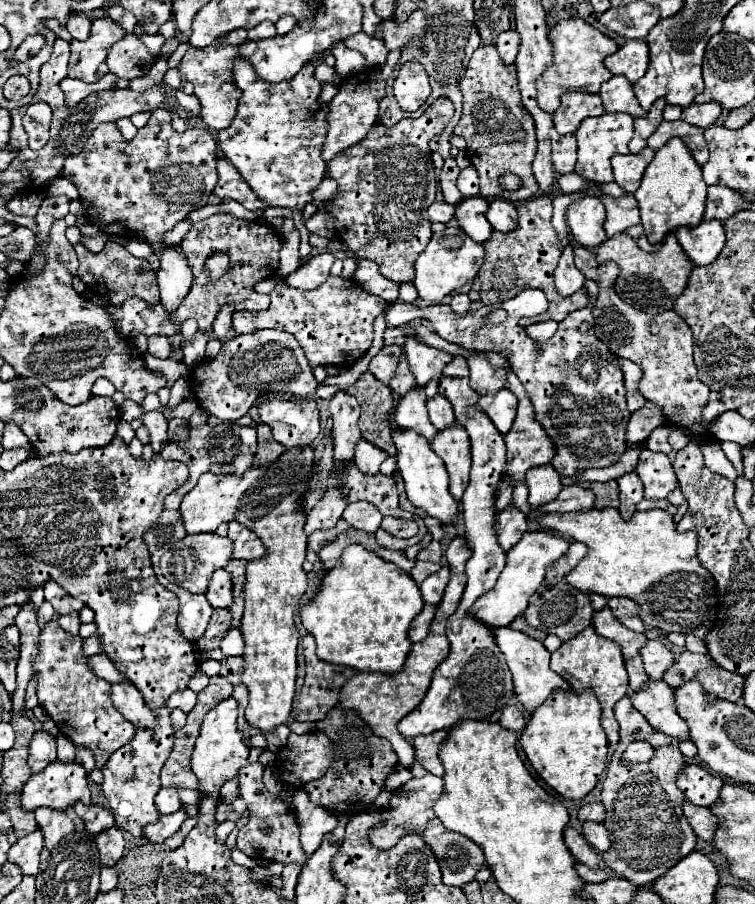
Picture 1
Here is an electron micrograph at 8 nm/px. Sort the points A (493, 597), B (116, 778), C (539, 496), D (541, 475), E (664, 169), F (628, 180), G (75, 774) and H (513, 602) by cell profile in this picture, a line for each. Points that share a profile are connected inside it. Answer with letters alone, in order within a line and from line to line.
A H
B
C D
E
F
G

